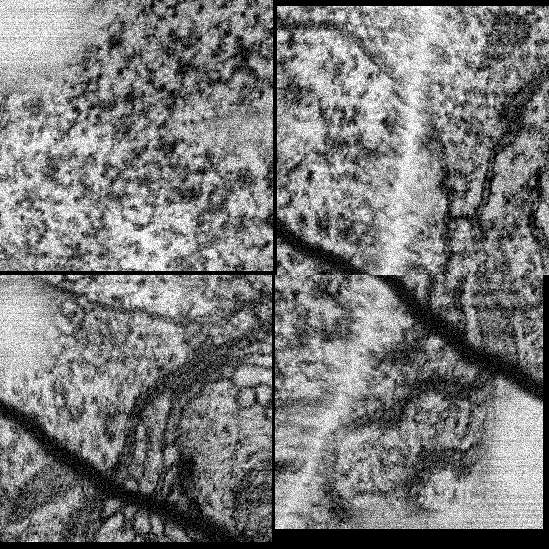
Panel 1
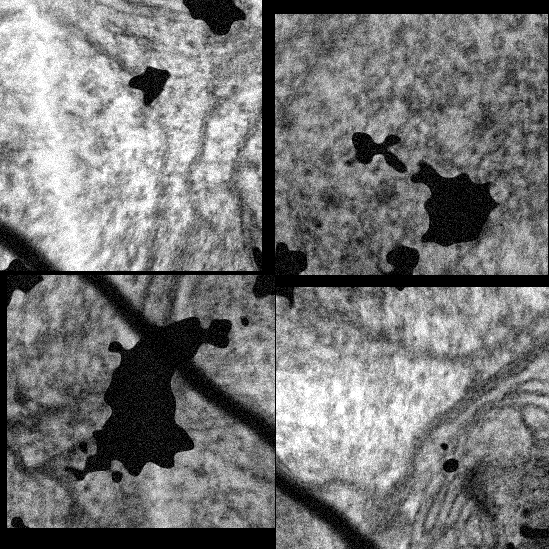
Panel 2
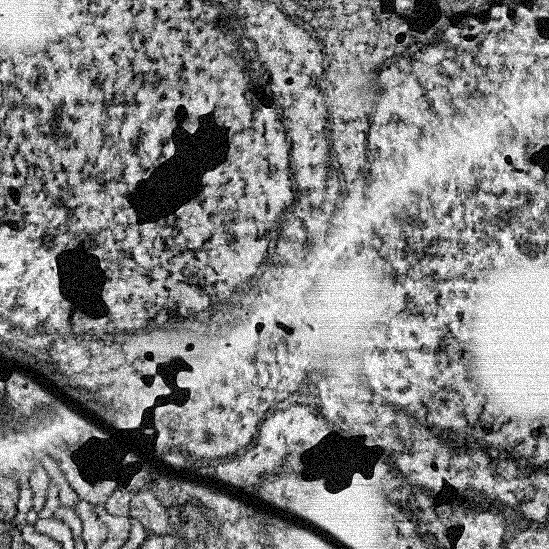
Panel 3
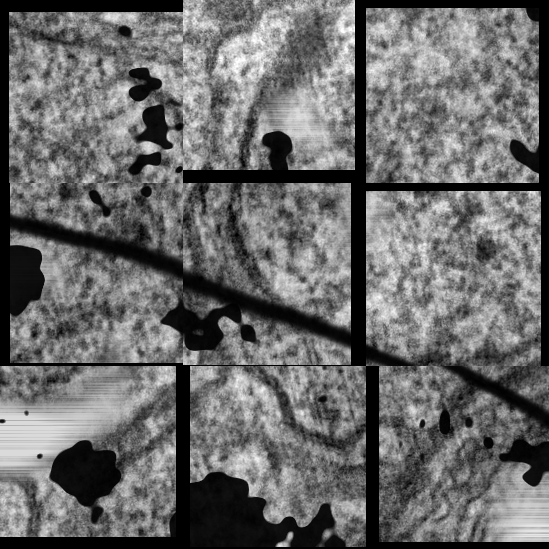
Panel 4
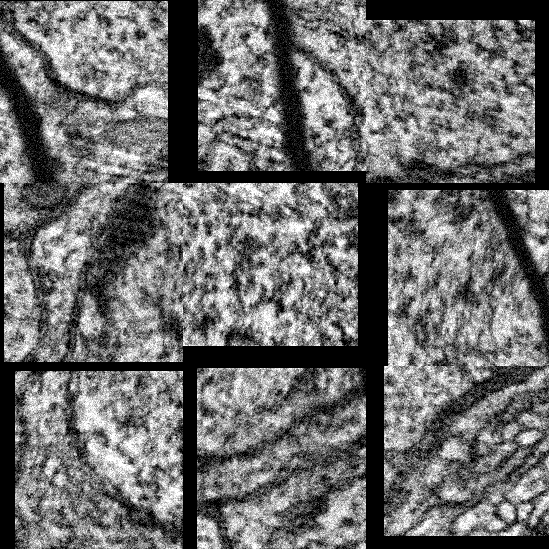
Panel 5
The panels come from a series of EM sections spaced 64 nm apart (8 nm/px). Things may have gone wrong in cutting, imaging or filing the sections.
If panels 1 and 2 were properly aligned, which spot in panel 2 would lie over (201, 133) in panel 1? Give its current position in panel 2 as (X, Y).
(469, 132)

